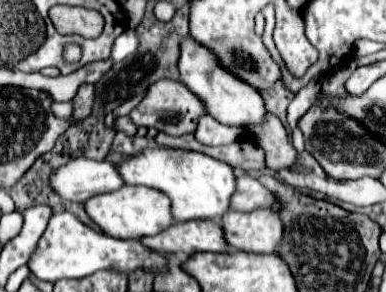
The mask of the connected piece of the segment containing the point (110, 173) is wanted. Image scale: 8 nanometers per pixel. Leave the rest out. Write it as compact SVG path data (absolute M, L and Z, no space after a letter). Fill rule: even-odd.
M75 158L59 166L57 172L49 176L51 190L59 198L71 202L89 200L95 194L117 190L123 184L125 182L121 180L115 164L109 160L97 162L87 158Z

